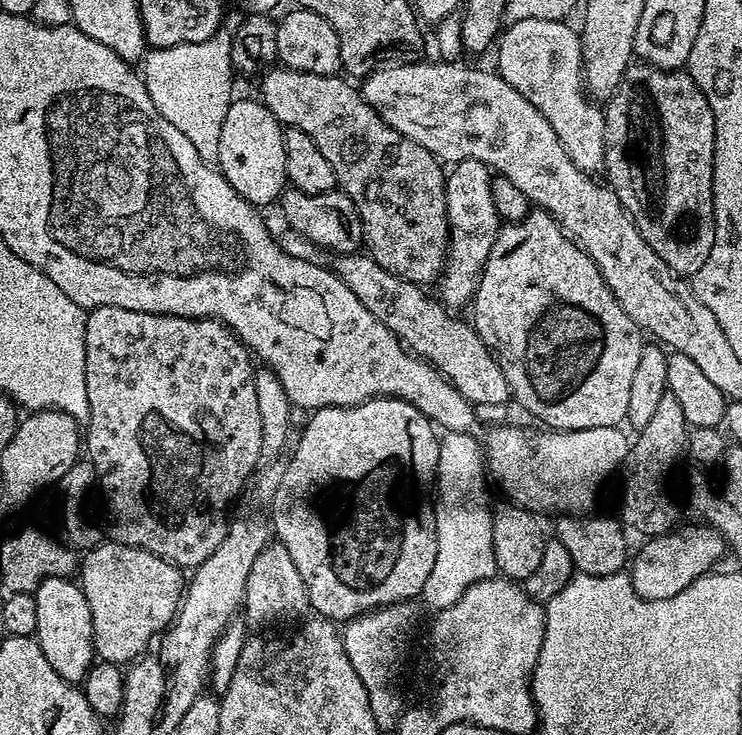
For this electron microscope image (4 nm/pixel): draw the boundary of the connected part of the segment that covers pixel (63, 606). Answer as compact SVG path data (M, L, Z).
M48 577L34 593L38 606L38 626L35 639L46 654L46 662L66 678L66 682L79 685L92 669L96 647L92 641L92 619L90 618L90 602L86 602L86 594L75 579Z

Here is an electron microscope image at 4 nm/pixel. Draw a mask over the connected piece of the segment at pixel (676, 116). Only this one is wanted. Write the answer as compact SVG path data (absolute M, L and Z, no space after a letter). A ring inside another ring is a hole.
M629 64L618 90L609 96L604 108L604 167L612 193L622 202L638 226L642 238L681 278L695 276L714 246L716 215L712 209L712 175L716 145L716 112L710 110L706 94L690 78L687 70L656 68L652 64Z

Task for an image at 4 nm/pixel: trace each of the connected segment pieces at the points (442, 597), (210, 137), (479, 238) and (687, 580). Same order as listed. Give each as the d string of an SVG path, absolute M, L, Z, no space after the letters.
M445 431L440 440L434 485L438 558L434 558L434 570L430 570L422 593L422 600L432 610L454 606L474 582L497 575L492 541L493 509L488 508L488 478L490 480L490 468L481 441L471 432Z
M224 26L202 42L152 48L142 61L142 79L150 94L150 102L154 102L158 114L162 114L162 118L166 118L174 130L182 130L182 134L186 134L194 150L198 150L198 158L207 164L215 165L218 158L218 137L222 134L222 122L226 122L226 110L234 99L232 76L232 32Z
M463 160L451 165L444 181L446 190L446 214L448 215L448 259L438 281L439 299L445 305L471 301L480 285L484 263L488 261L490 250L500 233L502 221L494 206L492 177L487 164L477 160Z
M689 523L681 532L669 530L661 535L645 539L640 549L633 551L630 556L630 563L626 571L630 582L634 586L634 594L643 600L661 600L662 598L674 598L674 594L682 594L686 586L690 586L698 578L709 575L712 568L720 559L726 556L726 545L723 536L710 527L702 524Z

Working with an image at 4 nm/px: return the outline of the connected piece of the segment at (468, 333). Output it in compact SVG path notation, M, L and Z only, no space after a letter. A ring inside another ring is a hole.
M340 254L335 260L336 277L355 294L358 302L362 302L362 306L366 306L366 310L370 310L370 314L374 314L374 318L378 318L378 322L389 328L415 355L427 360L433 368L444 373L448 383L454 385L458 394L462 394L462 398L466 398L473 406L509 403L508 383L495 355L484 345L482 338L467 319L459 320L458 317L451 316L448 313L451 311L439 299L431 300L424 293L427 291L421 285L412 284L408 280L382 270L382 266L378 266L378 262L367 254Z

